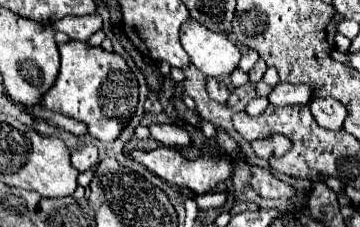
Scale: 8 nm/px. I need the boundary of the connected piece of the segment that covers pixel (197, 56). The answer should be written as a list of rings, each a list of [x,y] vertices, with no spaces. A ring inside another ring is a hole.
[[[193,18],[181,26],[181,46],[191,62],[207,76],[229,76],[241,58],[237,46],[221,32],[213,32]]]

